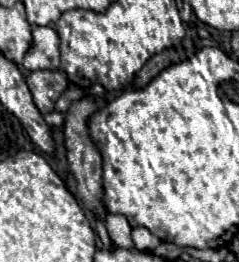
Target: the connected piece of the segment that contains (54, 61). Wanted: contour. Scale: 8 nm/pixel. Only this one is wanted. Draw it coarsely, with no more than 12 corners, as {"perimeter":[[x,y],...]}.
{"perimeter":[[32,26],[32,46],[22,66],[60,66],[60,38],[54,26]]}

